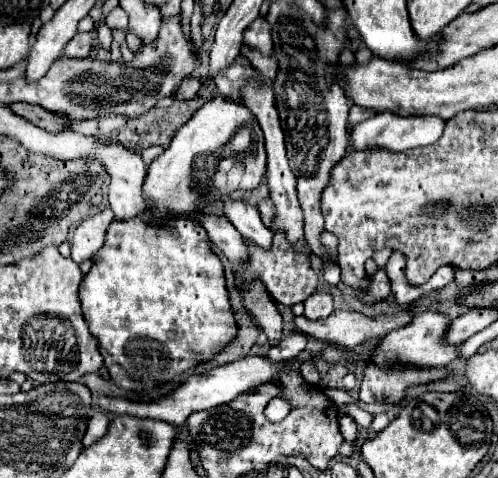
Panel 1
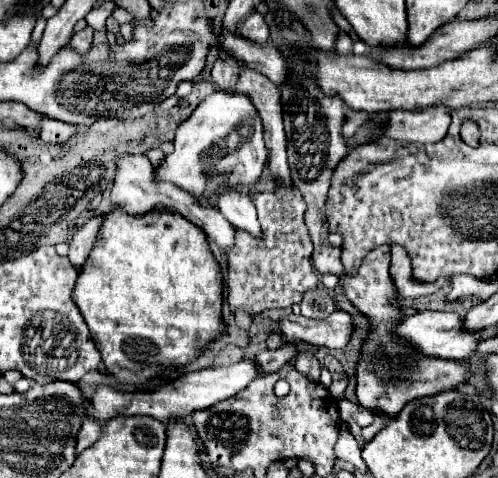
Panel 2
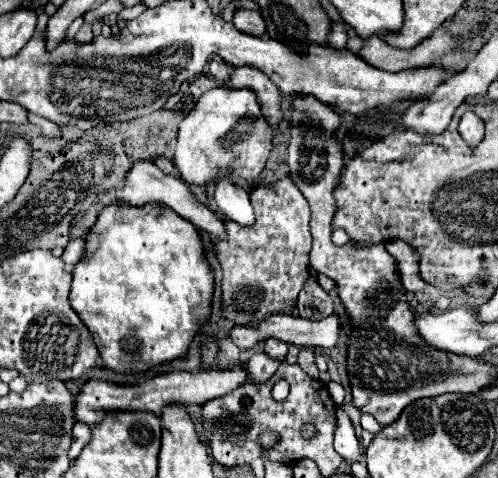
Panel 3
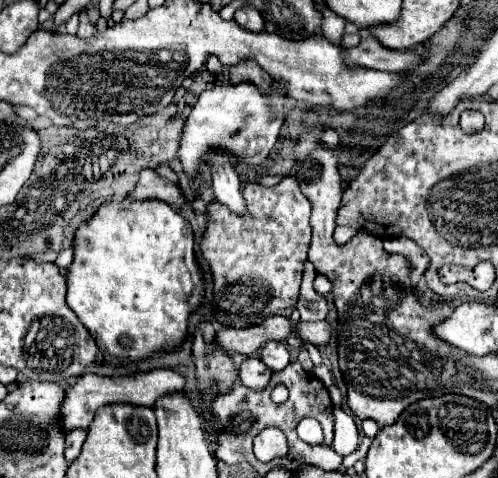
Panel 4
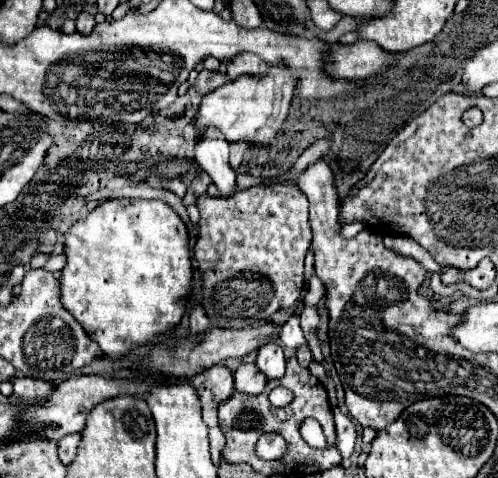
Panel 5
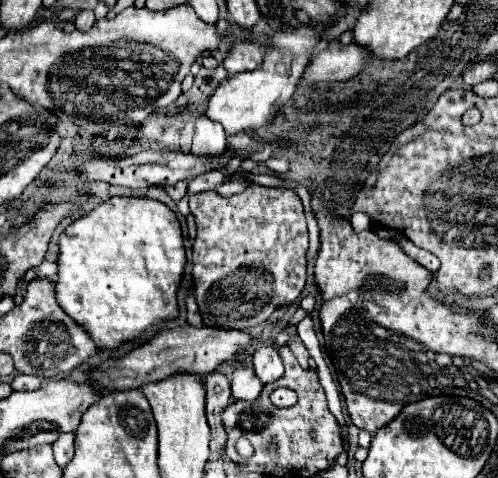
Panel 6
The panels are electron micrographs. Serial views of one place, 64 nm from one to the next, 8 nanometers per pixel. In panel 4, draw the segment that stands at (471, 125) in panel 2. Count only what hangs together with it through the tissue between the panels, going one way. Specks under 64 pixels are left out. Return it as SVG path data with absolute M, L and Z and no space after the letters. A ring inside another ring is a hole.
M472 110L462 114L462 130L464 132L476 132L478 128L482 128L482 114L472 114Z

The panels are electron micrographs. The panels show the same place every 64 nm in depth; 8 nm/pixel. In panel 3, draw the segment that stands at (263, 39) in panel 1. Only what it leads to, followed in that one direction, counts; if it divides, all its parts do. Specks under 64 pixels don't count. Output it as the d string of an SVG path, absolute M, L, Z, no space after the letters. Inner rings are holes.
M236 10L234 24L240 28L240 32L248 32L250 36L264 36L266 32L266 24L256 10Z

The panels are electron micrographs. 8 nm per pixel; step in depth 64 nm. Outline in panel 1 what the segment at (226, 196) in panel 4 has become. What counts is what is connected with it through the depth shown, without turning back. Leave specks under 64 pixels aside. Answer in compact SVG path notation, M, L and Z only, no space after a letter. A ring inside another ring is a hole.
M228 198L228 200L224 200L224 216L234 224L234 228L244 238L250 238L252 242L256 242L262 248L270 248L272 232L268 228L264 228L256 206L248 204L244 200Z

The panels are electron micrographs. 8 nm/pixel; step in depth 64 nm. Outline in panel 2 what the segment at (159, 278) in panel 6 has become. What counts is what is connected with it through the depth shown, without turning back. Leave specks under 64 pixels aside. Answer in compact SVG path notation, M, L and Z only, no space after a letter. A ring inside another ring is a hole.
M114 208L114 210L106 212L102 216L102 226L100 226L100 232L98 232L96 244L94 244L88 260L80 268L80 274L78 274L74 292L72 292L72 300L78 306L80 314L84 316L84 320L90 328L90 336L92 336L96 348L102 354L102 362L104 362L106 370L124 384L148 384L150 382L150 372L166 372L166 368L170 370L174 366L182 366L182 364L192 362L194 358L198 358L200 350L210 340L218 338L224 330L224 324L222 324L222 318L220 318L220 310L222 310L222 274L220 274L218 262L214 260L214 256L208 248L206 234L200 228L196 228L192 222L184 220L178 212L170 212L166 208L152 208L150 212L144 212L144 214L138 214L138 216L126 214L120 208Z

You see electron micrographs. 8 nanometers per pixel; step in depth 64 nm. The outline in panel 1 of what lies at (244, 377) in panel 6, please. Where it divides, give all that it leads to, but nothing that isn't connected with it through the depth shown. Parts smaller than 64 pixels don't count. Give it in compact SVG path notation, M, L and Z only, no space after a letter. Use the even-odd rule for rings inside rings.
M292 332L280 344L272 346L266 356L274 364L280 364L280 362L286 362L286 360L294 360L306 348L306 342L308 342L308 336L300 336L298 332Z

